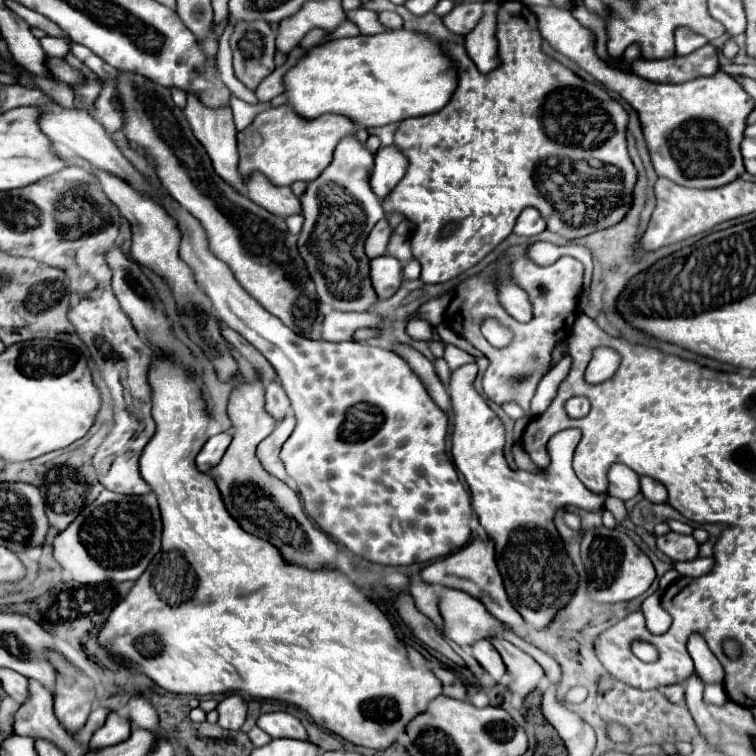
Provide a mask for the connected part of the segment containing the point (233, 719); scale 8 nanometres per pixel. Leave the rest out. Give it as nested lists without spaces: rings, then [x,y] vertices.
[[[229,693],[227,697],[221,699],[221,703],[217,705],[217,713],[219,713],[219,725],[223,729],[229,731],[237,731],[241,729],[243,721],[245,721],[245,713],[247,713],[247,703],[241,695],[237,693]]]

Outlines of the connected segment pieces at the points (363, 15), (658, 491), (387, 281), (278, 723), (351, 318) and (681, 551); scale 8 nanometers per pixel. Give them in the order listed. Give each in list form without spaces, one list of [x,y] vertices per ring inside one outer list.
[[[359,7],[359,9],[355,9],[355,11],[349,11],[347,17],[349,17],[351,21],[355,21],[355,25],[359,27],[359,31],[365,33],[365,35],[375,35],[375,33],[381,33],[381,31],[389,31],[389,29],[379,21],[377,13],[373,13],[373,11],[369,11],[369,9],[363,9],[363,7]]]
[[[643,477],[641,479],[641,493],[645,499],[649,499],[651,503],[663,503],[667,501],[667,491],[663,485],[659,485],[659,481],[651,479],[651,477]]]
[[[381,255],[381,257],[371,259],[369,277],[371,277],[371,285],[373,285],[379,301],[389,299],[399,289],[401,279],[403,279],[401,269],[403,269],[403,265],[395,257]]]
[[[285,711],[265,713],[257,719],[257,727],[261,727],[265,733],[269,733],[273,739],[277,737],[289,737],[289,739],[307,739],[307,731],[301,725],[297,717]]]
[[[331,311],[325,315],[321,337],[327,341],[349,341],[351,335],[361,327],[373,327],[379,323],[377,315],[371,313],[343,313]]]
[[[667,533],[657,537],[657,547],[673,561],[688,561],[697,557],[697,541],[692,535],[677,535],[677,533]]]

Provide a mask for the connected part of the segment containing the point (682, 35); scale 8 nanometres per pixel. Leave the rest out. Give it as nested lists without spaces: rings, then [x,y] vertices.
[[[677,29],[675,31],[675,55],[689,55],[695,49],[703,47],[707,43],[707,39],[703,39],[701,35],[695,35],[689,29]]]

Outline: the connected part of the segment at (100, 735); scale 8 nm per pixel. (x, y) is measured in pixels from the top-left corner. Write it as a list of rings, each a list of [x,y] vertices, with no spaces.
[[[111,711],[107,721],[105,721],[105,725],[93,733],[89,747],[117,745],[117,743],[123,743],[123,739],[127,739],[129,735],[131,735],[129,719],[125,719],[125,717],[117,715],[115,711]]]

